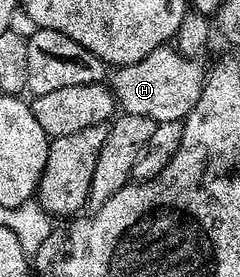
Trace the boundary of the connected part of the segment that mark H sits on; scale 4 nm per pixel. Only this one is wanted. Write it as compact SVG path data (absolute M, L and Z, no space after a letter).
M161 47L150 51L150 55L146 55L146 59L138 59L138 63L133 65L121 65L115 70L116 73L110 77L110 88L113 99L117 108L124 115L141 116L155 121L156 124L162 122L181 122L194 109L195 103L198 103L198 95L204 86L206 76L205 66L200 66L199 60L191 57L184 57L183 54L176 51L172 47Z

